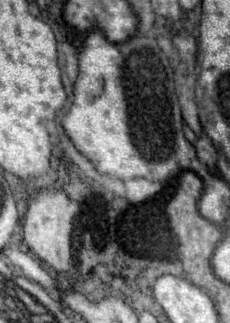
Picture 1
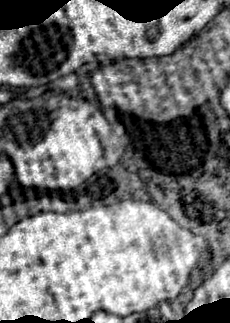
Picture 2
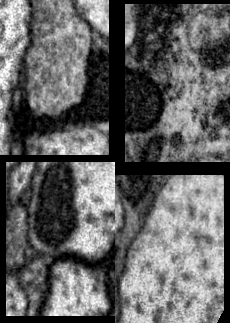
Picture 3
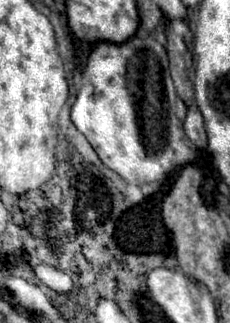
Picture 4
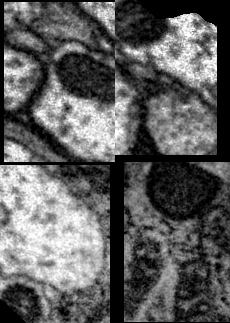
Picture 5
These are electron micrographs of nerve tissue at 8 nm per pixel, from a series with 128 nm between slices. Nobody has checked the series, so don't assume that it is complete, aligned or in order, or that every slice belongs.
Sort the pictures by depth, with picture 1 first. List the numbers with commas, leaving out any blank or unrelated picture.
1, 4, 3, 5, 2

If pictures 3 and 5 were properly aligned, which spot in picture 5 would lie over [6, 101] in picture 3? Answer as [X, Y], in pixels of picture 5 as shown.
[182, 75]

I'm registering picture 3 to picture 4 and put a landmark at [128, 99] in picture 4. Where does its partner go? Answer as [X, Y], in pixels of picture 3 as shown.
[84, 200]

